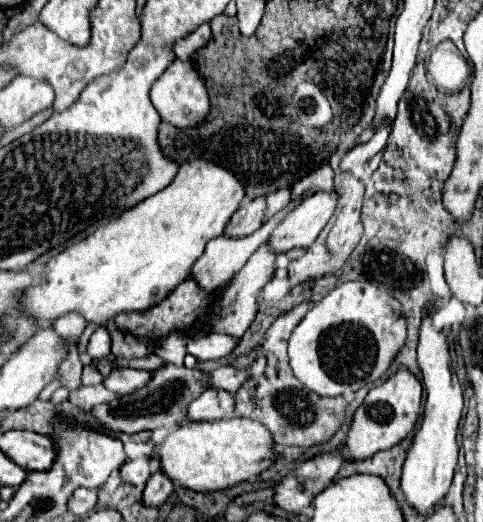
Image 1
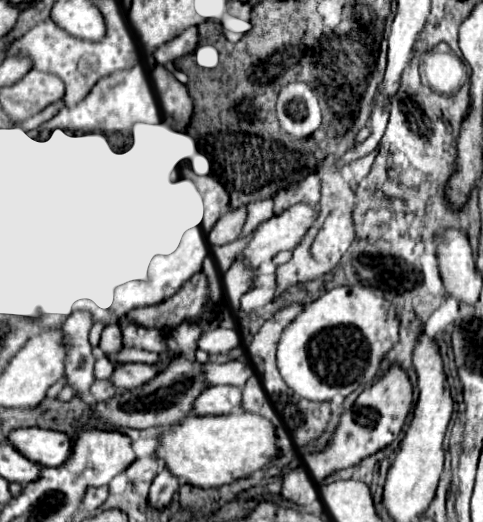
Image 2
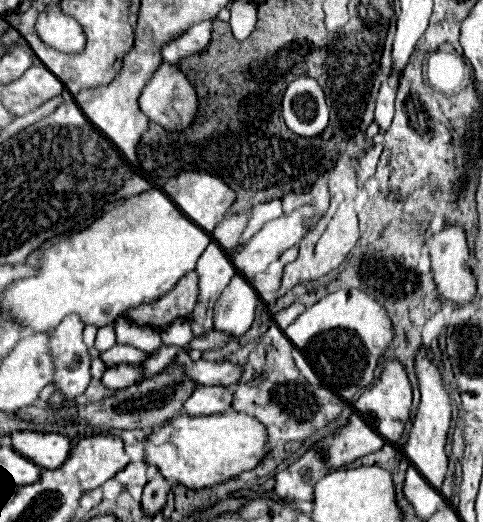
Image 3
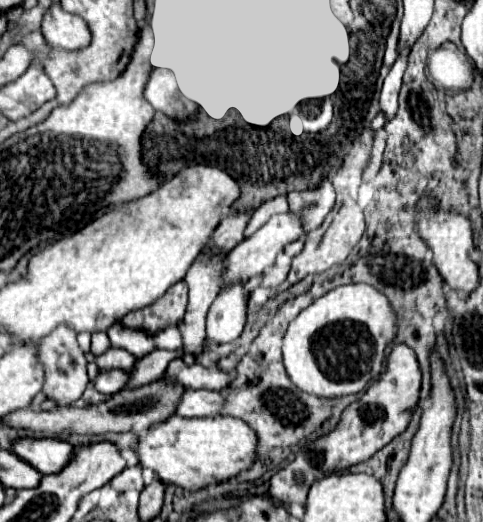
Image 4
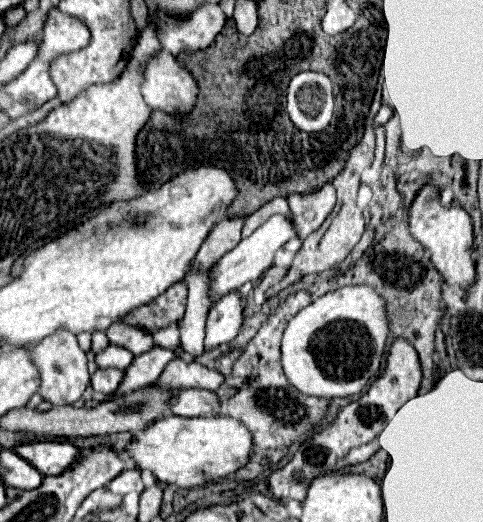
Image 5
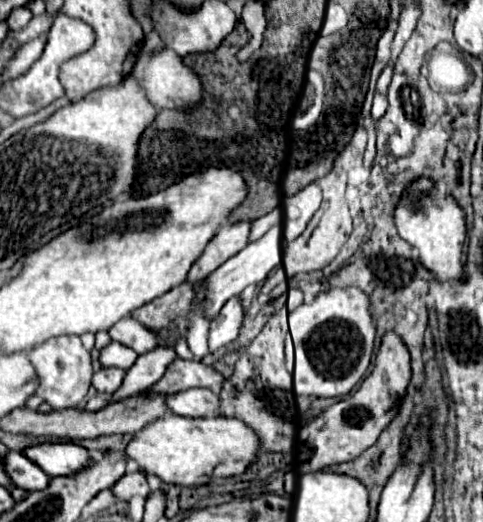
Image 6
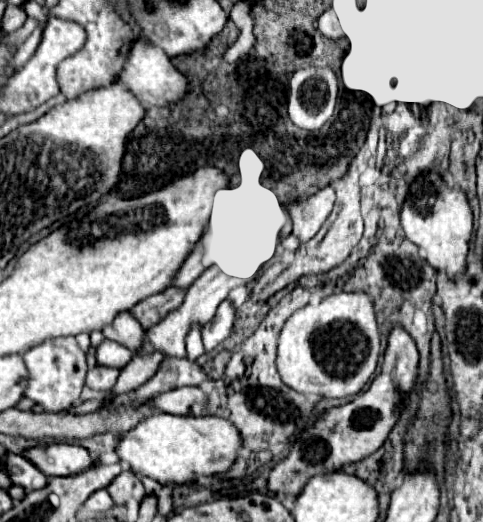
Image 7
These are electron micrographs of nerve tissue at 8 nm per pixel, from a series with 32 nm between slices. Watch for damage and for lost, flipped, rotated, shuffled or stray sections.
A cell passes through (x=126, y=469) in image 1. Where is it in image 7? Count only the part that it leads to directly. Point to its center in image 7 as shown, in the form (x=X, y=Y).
(x=127, y=487)

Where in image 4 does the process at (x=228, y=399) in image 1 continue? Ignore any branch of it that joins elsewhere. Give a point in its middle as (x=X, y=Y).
(x=195, y=404)

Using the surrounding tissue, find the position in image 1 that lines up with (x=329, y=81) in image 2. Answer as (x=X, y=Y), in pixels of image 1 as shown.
(x=338, y=77)

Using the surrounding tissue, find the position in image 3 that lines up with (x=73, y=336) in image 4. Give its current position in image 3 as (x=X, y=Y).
(x=78, y=331)

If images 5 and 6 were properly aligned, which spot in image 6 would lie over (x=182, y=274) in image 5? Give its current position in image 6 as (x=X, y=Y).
(x=188, y=275)

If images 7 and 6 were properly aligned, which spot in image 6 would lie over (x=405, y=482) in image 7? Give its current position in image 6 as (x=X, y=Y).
(x=396, y=481)

